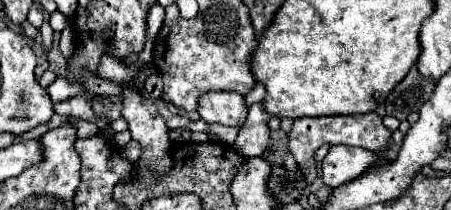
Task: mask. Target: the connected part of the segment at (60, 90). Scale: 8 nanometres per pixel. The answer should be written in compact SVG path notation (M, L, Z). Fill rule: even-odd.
M58 75L56 81L48 87L48 95L52 97L54 103L58 103L58 101L62 101L62 99L70 99L70 97L80 95L80 93L84 93L82 83L70 83L70 81L68 81L66 77L62 77L62 75Z

